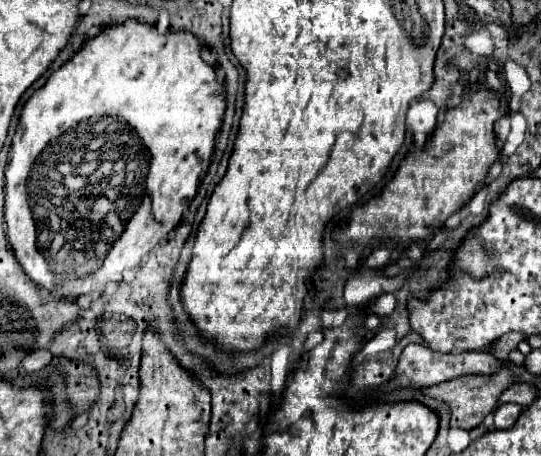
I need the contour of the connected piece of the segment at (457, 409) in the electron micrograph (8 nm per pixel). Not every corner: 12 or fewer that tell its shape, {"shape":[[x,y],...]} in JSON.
{"shape":[[507,368],[423,390],[449,406],[451,428],[473,430],[515,382]]}

